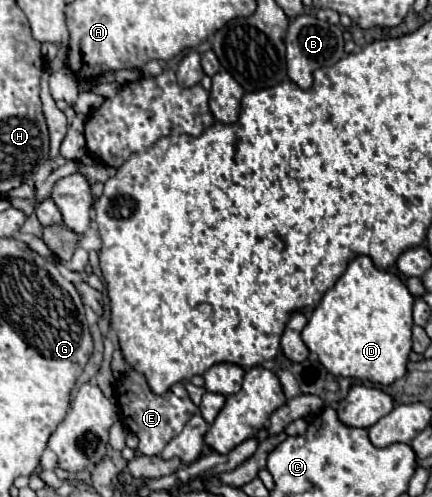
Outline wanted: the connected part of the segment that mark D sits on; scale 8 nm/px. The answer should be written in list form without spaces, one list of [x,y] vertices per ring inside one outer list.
[[[358,255],[338,283],[324,293],[302,339],[332,375],[390,385],[406,373],[412,351],[412,305],[414,295],[398,275],[378,269],[370,257]]]

